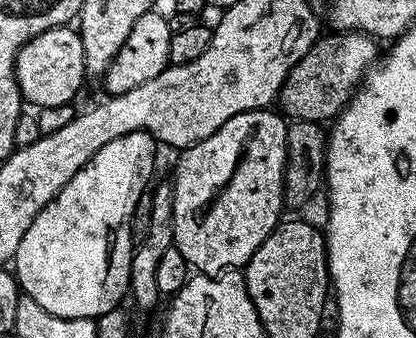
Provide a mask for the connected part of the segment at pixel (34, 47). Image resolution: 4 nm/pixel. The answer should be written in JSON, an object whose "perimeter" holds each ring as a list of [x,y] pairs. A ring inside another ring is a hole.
{"perimeter":[[[71,25],[55,26],[31,38],[16,57],[16,79],[25,103],[33,102],[36,108],[69,105],[80,85],[86,82],[79,33]]]}

